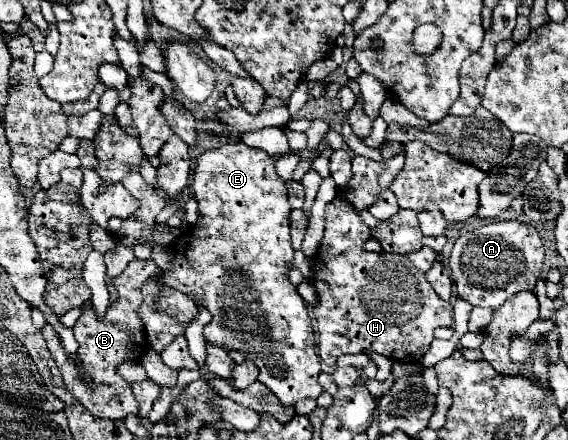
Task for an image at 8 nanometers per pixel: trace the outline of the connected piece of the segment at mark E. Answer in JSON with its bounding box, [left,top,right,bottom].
[137,138,323,406]

